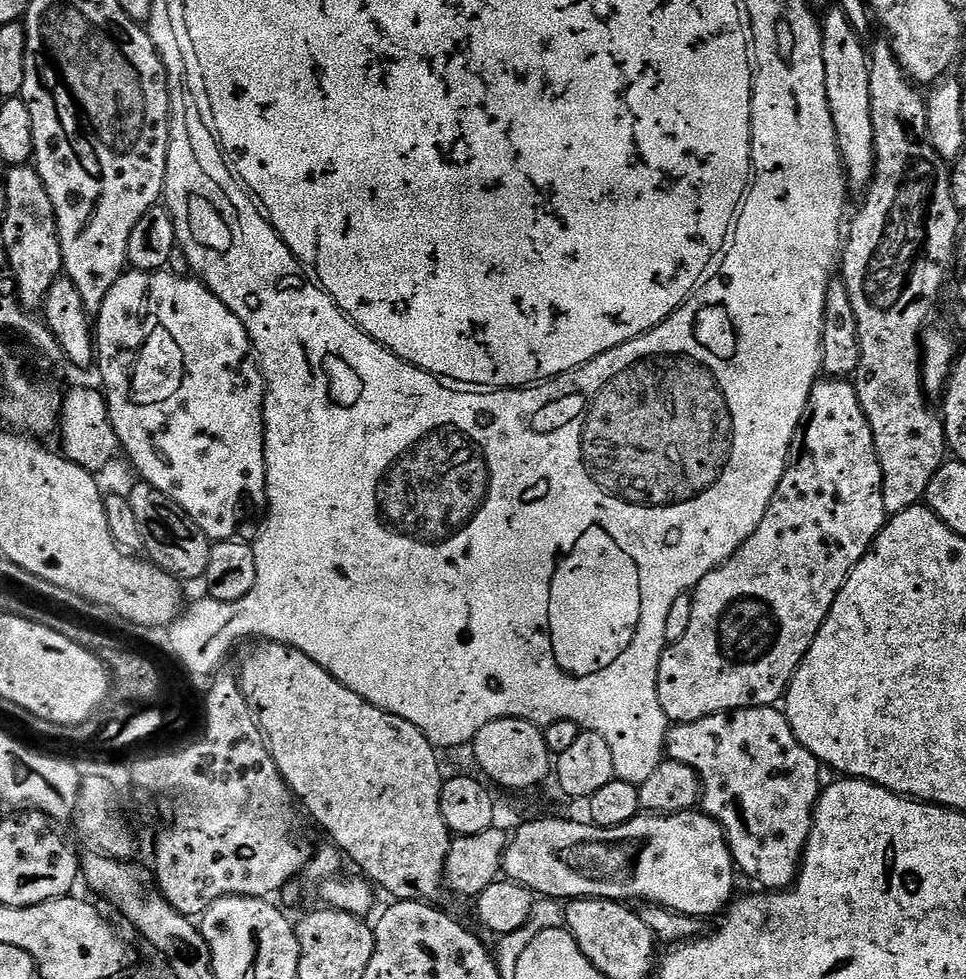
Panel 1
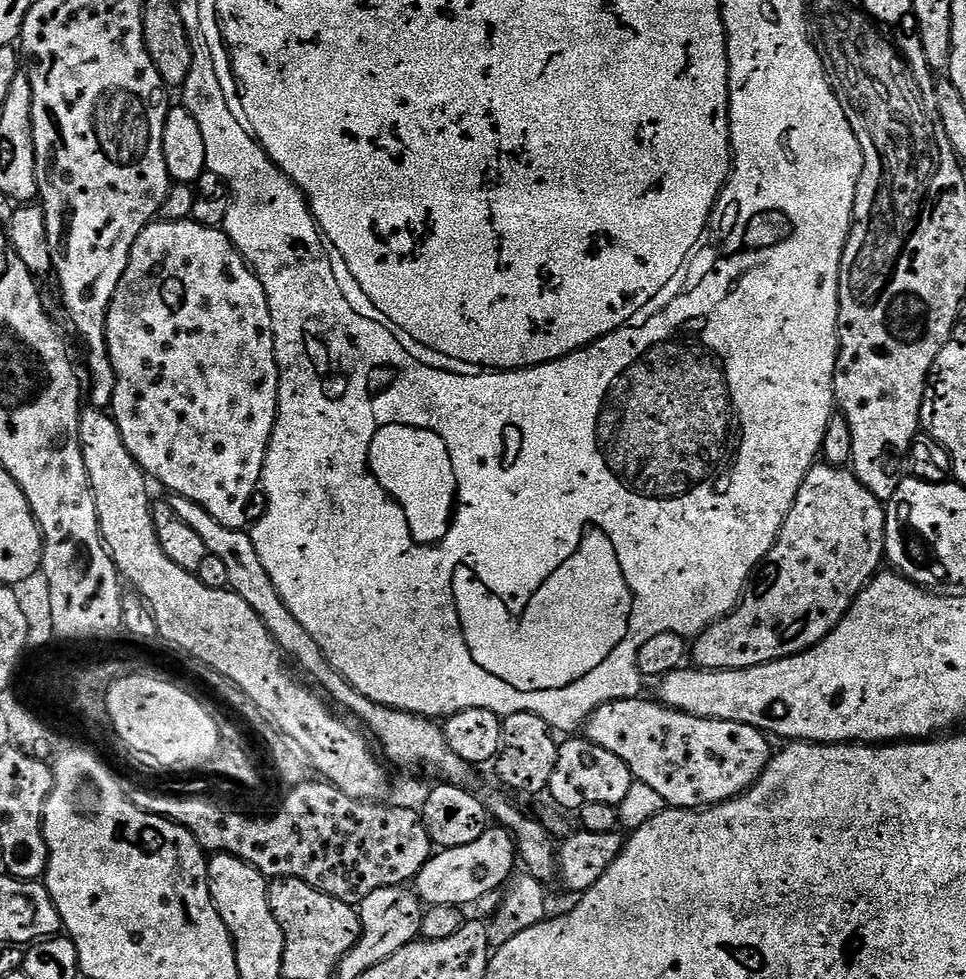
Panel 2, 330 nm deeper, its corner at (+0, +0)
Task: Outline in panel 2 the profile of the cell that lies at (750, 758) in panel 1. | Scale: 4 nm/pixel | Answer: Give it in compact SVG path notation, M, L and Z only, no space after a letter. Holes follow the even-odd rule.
M644 699L619 700L594 710L594 714L586 721L586 738L610 750L610 754L618 754L618 758L622 758L622 762L626 762L632 771L633 781L650 786L656 796L664 799L667 807L710 808L741 796L756 783L774 755L774 748L768 745L769 737L759 728L738 722L698 718L674 710L655 699Z

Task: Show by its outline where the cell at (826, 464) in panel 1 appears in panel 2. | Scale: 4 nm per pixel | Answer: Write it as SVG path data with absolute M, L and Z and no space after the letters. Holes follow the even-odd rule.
M823 462L813 464L794 498L794 506L790 506L790 514L786 514L786 522L782 522L782 530L774 546L741 595L740 603L730 615L709 624L707 630L691 641L691 663L698 668L709 668L712 672L753 668L796 656L822 642L822 638L838 626L856 596L885 563L885 511L882 501L862 486L855 472Z

